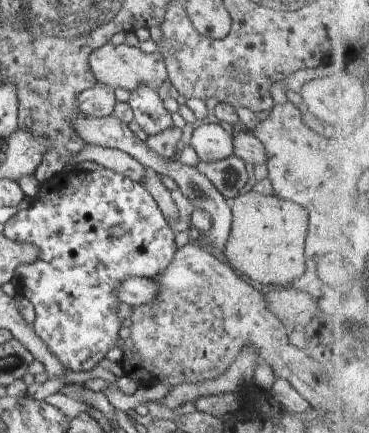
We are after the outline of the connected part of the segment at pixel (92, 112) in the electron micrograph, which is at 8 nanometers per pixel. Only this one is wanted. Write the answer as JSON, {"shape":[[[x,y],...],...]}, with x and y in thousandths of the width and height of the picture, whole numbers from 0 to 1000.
{"shape":[[[263,192],[255,201],[225,210],[211,224],[214,259],[241,273],[304,268],[317,238],[312,215],[290,196]]]}

